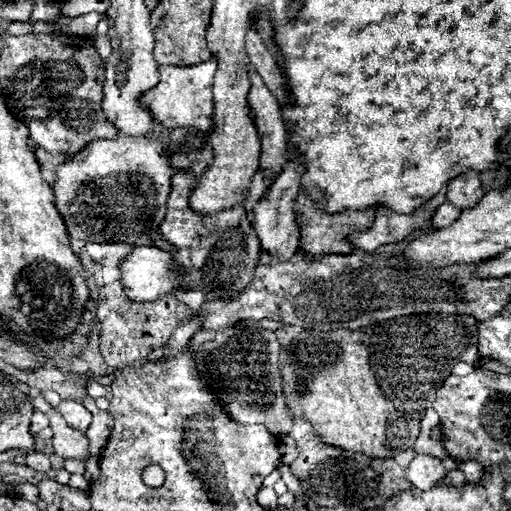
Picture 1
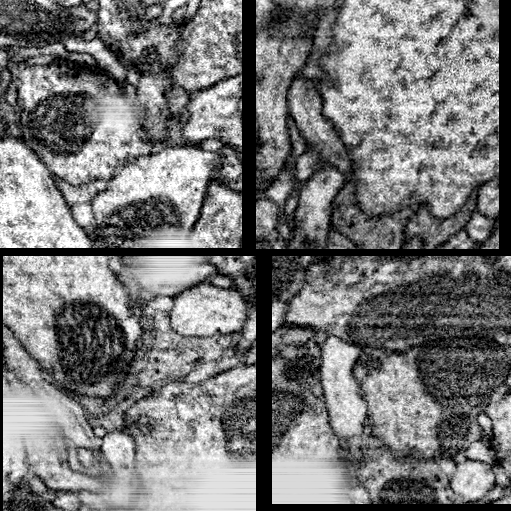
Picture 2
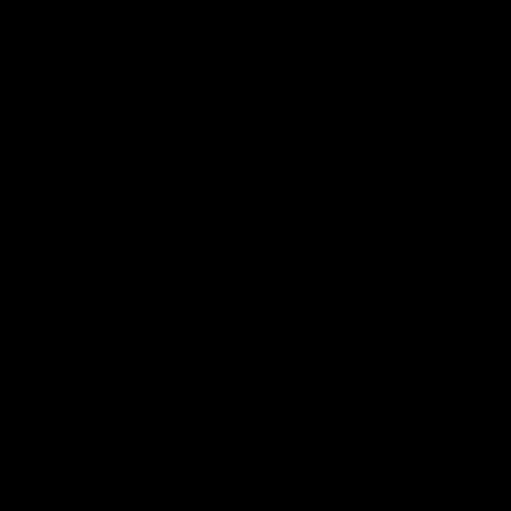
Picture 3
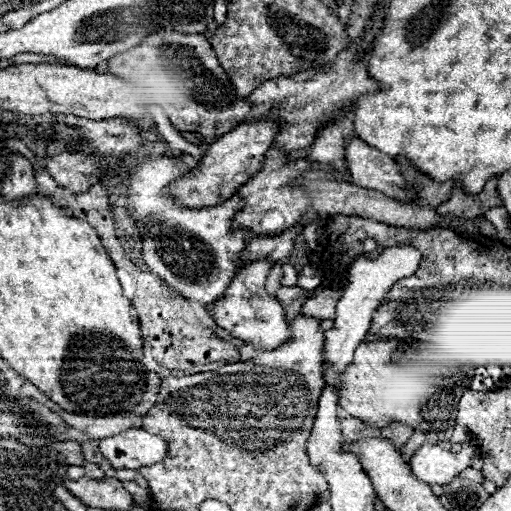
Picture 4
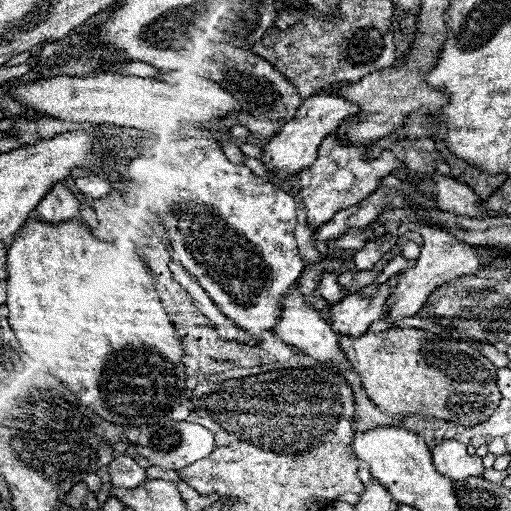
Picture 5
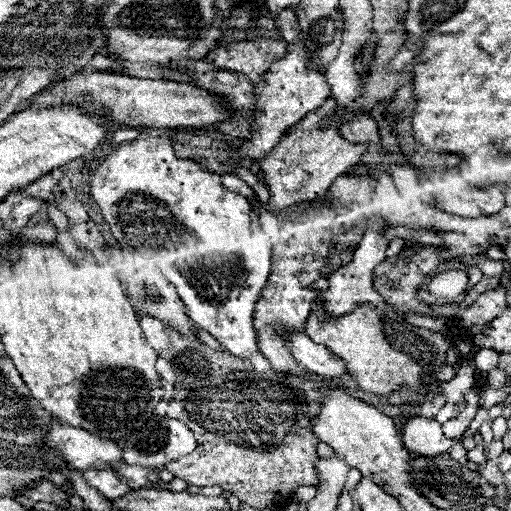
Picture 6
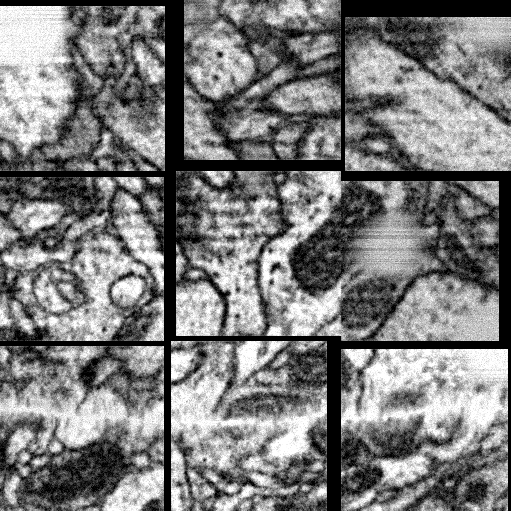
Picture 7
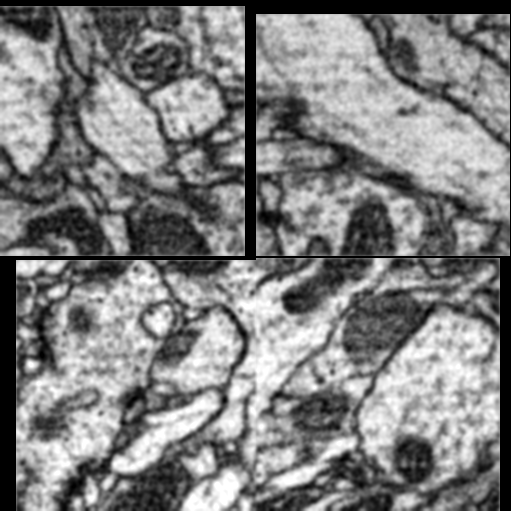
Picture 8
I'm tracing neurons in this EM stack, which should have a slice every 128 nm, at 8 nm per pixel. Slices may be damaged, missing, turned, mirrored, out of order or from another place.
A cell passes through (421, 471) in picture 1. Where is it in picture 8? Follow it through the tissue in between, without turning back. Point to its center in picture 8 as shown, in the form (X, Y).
(148, 438)

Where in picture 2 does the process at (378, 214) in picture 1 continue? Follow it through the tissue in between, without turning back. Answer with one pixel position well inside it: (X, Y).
(434, 232)

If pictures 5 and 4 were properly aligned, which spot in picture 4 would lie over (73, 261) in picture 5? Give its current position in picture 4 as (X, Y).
(41, 254)

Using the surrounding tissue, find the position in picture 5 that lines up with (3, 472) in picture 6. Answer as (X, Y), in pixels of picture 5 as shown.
(27, 465)

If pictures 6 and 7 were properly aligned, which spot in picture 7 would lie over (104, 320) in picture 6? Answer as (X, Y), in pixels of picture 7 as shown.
(409, 331)

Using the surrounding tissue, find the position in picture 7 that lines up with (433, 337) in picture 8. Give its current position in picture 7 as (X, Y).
(424, 313)

